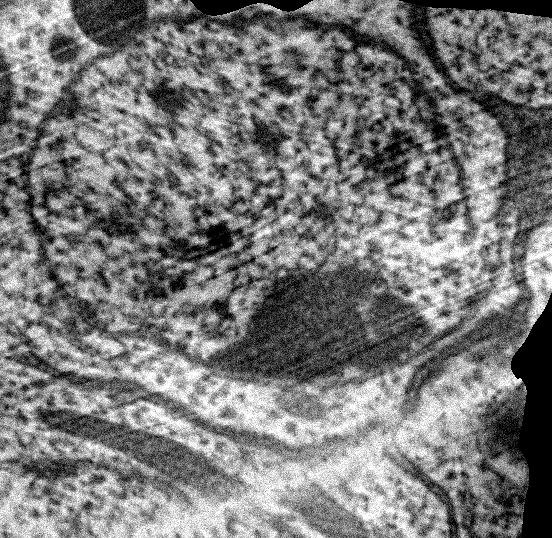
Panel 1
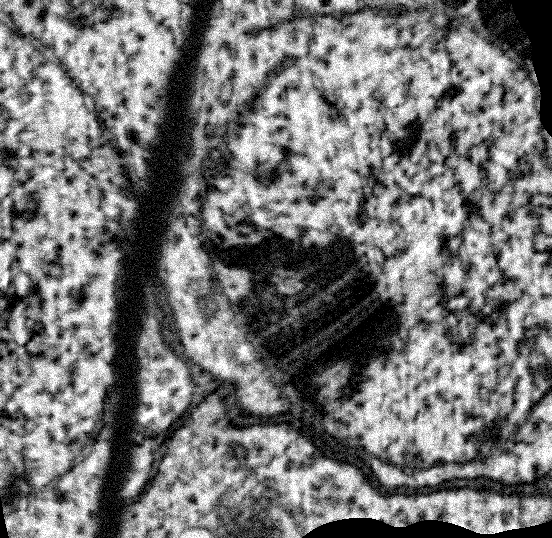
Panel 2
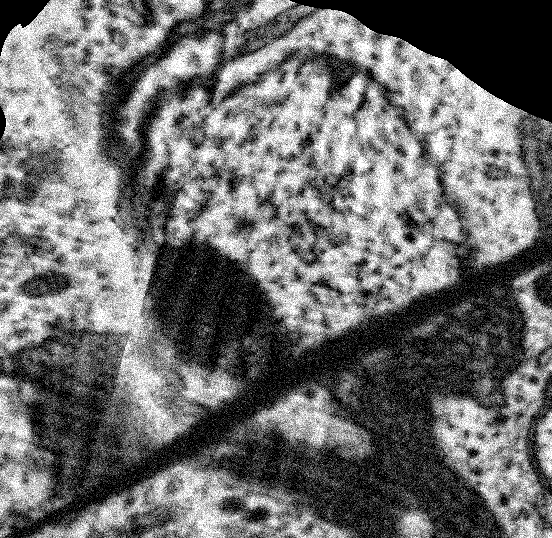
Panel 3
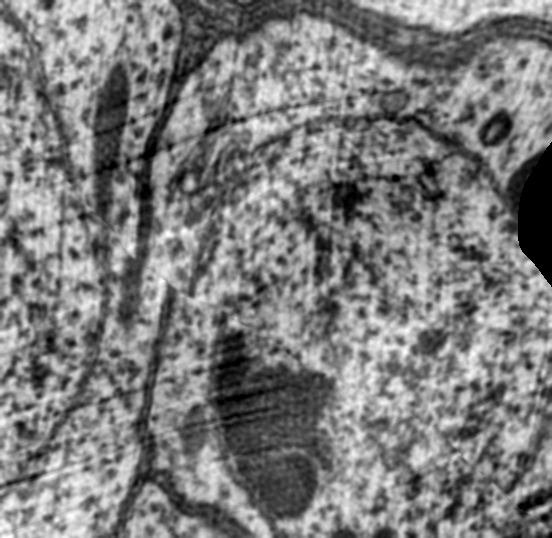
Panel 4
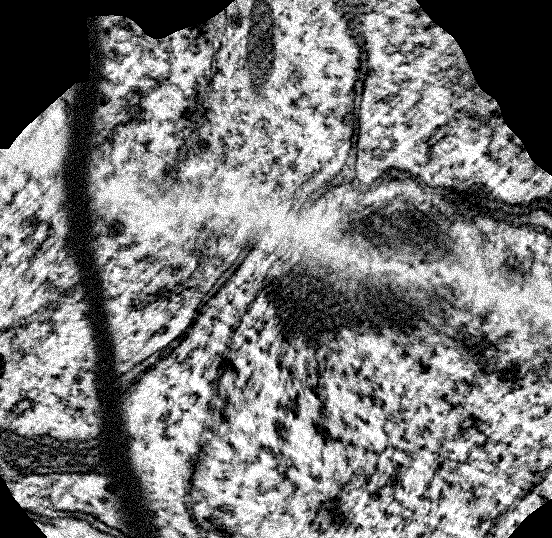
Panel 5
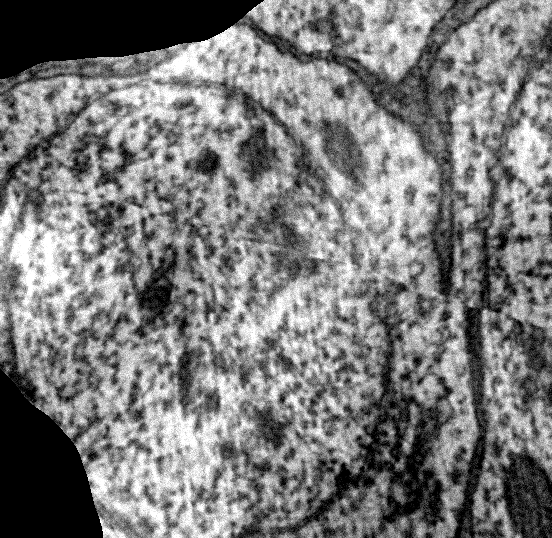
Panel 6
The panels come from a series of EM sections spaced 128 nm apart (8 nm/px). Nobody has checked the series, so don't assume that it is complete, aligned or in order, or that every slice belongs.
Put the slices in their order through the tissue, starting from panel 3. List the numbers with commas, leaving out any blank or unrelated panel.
3, 5, 2, 1, 4, 6

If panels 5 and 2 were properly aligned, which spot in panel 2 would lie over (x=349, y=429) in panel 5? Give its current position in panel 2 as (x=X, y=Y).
(x=388, y=197)

